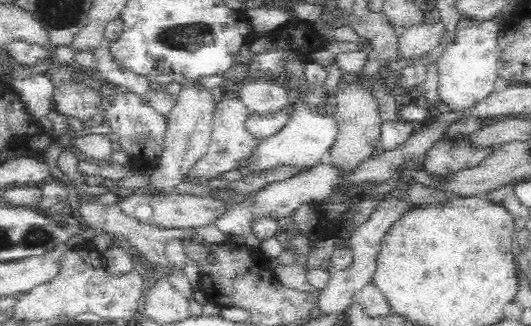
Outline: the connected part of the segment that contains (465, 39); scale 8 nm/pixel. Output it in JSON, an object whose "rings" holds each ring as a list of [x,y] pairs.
{"rings":[[[492,19],[475,22],[466,28],[454,30],[454,38],[447,42],[437,59],[440,100],[454,112],[468,110],[488,97],[494,91],[499,76],[500,49],[497,40],[500,26]]]}

